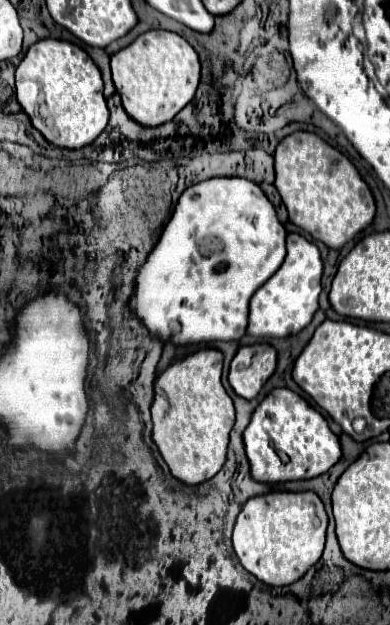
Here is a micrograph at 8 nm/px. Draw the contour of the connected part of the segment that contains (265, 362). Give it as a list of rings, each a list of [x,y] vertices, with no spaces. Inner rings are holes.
[[[269,344],[241,346],[231,362],[229,384],[245,400],[253,400],[277,366],[277,352]]]

